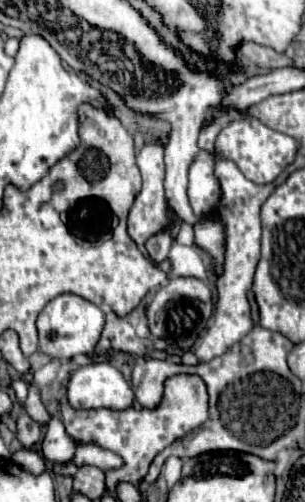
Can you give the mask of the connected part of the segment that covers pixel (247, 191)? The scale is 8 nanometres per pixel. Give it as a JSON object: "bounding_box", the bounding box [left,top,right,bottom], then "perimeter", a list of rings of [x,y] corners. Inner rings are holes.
{"bounding_box":[195,159,277,361],"perimeter":[[[219,159],[215,163],[215,175],[221,183],[221,201],[217,205],[217,215],[225,223],[225,235],[227,235],[227,253],[225,253],[225,273],[217,281],[217,305],[215,305],[215,319],[207,333],[203,335],[195,355],[197,359],[211,361],[215,355],[223,355],[229,351],[247,331],[253,327],[251,311],[249,311],[249,301],[247,301],[247,291],[251,289],[253,283],[253,273],[259,261],[259,241],[261,241],[261,219],[259,219],[259,209],[265,203],[265,199],[273,193],[277,183],[267,183],[267,185],[257,185],[249,181],[235,163]]]}

